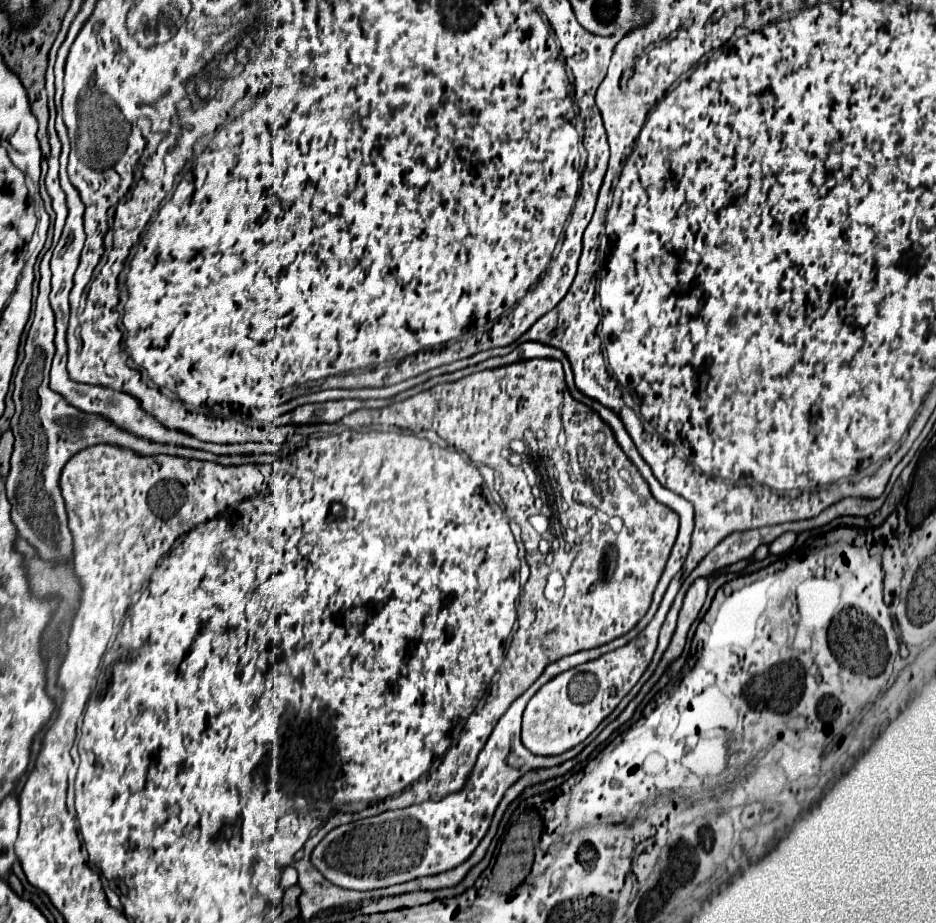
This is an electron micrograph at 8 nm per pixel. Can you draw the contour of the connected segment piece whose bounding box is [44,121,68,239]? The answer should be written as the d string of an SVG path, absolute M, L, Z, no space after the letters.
M50 121L48 125L48 135L50 135L50 157L48 157L48 175L44 179L46 183L46 191L52 199L52 209L56 213L56 225L54 225L54 237L58 239L64 223L66 223L66 217L68 217L68 209L66 209L66 197L64 197L64 191L60 187L60 181L58 181L58 155L60 155L60 141L58 141L58 135L54 131L54 121Z

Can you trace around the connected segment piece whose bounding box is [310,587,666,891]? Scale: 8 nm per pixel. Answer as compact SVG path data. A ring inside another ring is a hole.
M666 587L656 589L654 601L652 601L648 613L640 619L640 623L638 623L630 633L626 633L626 635L622 635L622 637L618 637L618 639L614 639L614 641L610 641L610 643L606 643L606 645L600 645L600 647L594 647L594 649L588 649L588 651L572 653L572 655L562 657L560 661L554 661L552 665L548 665L548 669L544 669L544 673L536 679L536 683L532 685L532 689L528 689L528 693L524 693L524 697L518 697L518 699L510 705L508 713L504 713L504 717L500 717L500 721L498 721L498 725L494 727L494 731L492 731L488 743L486 743L484 749L480 751L478 761L476 761L476 765L474 765L474 771L472 771L472 775L470 775L470 779L468 779L468 783L466 783L466 787L464 787L462 791L452 793L452 795L444 797L444 799L438 801L438 803L428 801L428 803L424 803L424 805L412 805L412 807L398 809L398 811L386 811L386 813L368 817L368 819L360 819L360 821L354 821L354 823L340 825L340 827L336 827L336 829L332 829L332 831L314 847L312 857L310 857L310 859L312 859L312 865L314 865L330 883L334 883L334 885L338 885L338 887L368 891L368 889L378 889L378 887L388 887L388 885L404 883L404 881L410 881L410 879L416 879L416 877L424 877L424 875L436 875L436 873L454 869L456 865L464 863L464 861L472 855L472 851L476 849L476 845L480 843L480 839L484 837L484 833L488 831L490 819L492 819L492 815L494 815L494 811L496 811L496 807L498 807L498 803L500 803L504 791L506 791L514 781L518 781L518 779L520 779L526 771L530 771L530 769L560 765L560 763L564 763L566 759L576 757L576 755L584 749L584 745L588 743L588 741L584 741L584 743L576 745L574 749L570 749L568 753L562 753L562 755L556 755L556 757L536 757L534 753L528 753L528 749L524 749L524 745L522 745L522 741L520 741L520 723L522 723L522 711L524 711L526 703L530 701L530 697L532 697L544 683L548 683L552 677L556 677L558 673L562 673L562 671L566 671L566 669L572 669L572 667L576 667L576 665L580 665L580 663L598 659L600 655L604 655L604 653L608 653L608 651L620 647L620 645L626 645L628 641L632 641L632 639L648 625L648 621L654 617L654 613L656 613L656 609L658 609L658 605L660 605L660 601L662 601L664 589L666 589ZM510 757L512 757L512 761L520 761L520 765L518 765L518 767L512 765L512 763L510 763ZM412 817L414 817L414 819L424 827L424 831L426 831L426 847L412 847L412 837L410 837Z

